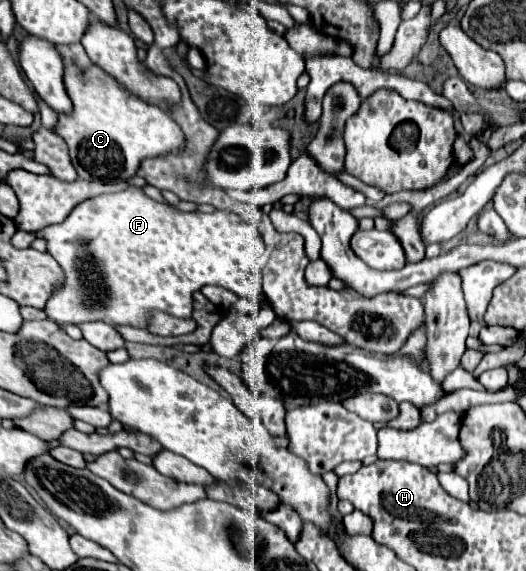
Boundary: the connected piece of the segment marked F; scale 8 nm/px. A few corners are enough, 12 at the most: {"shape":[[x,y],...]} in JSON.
{"shape":[[130,188],[44,228],[60,326],[264,298],[262,234]]}

